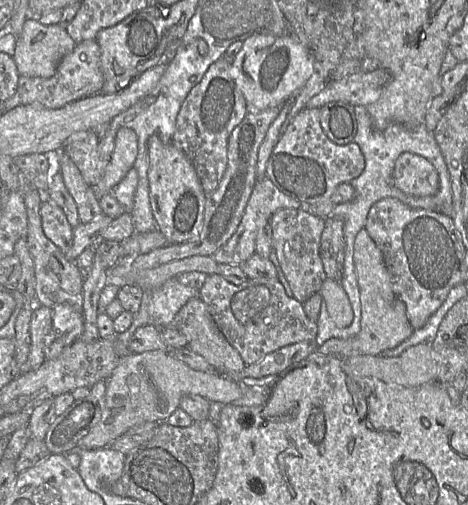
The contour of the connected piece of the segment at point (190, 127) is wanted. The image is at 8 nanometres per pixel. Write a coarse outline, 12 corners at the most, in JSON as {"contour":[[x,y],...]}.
{"contour":[[211,64],[188,93],[171,143],[193,164],[205,196],[227,168],[228,140],[250,111]]}

